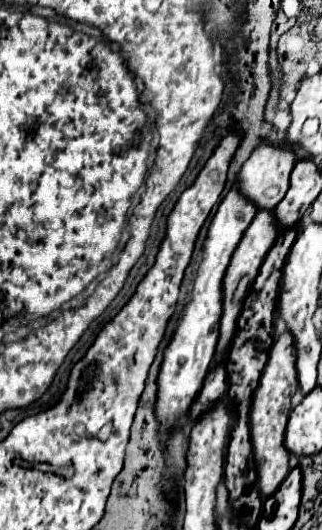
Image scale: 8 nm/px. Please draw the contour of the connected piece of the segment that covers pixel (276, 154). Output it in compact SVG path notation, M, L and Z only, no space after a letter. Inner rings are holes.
M260 145L254 149L250 159L244 163L244 167L238 173L238 187L240 195L246 197L250 203L256 205L258 211L274 209L288 191L288 179L294 169L294 153L286 147L274 147L274 145Z

